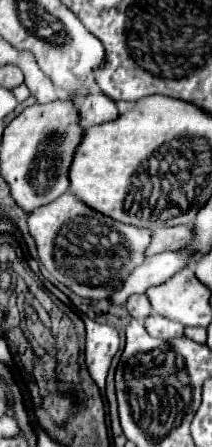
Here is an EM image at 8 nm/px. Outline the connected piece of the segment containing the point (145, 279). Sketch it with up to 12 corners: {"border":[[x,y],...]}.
{"border":[[189,250],[149,256],[111,296],[125,304],[131,294],[163,284],[189,264]]}

